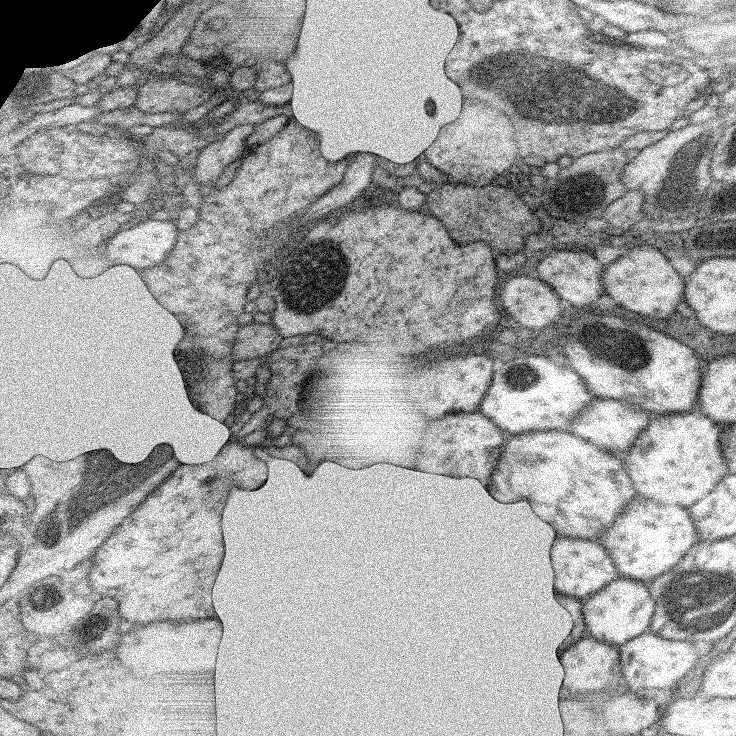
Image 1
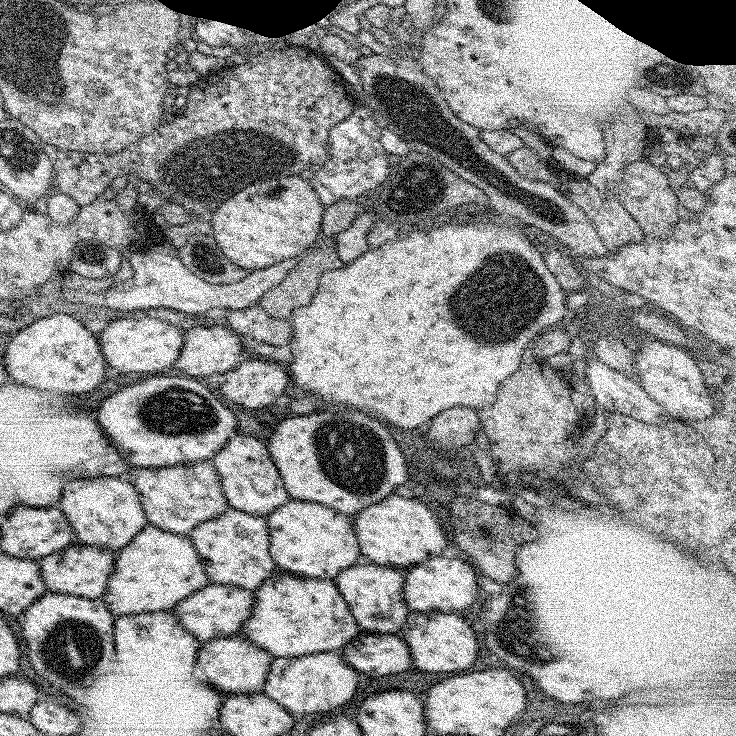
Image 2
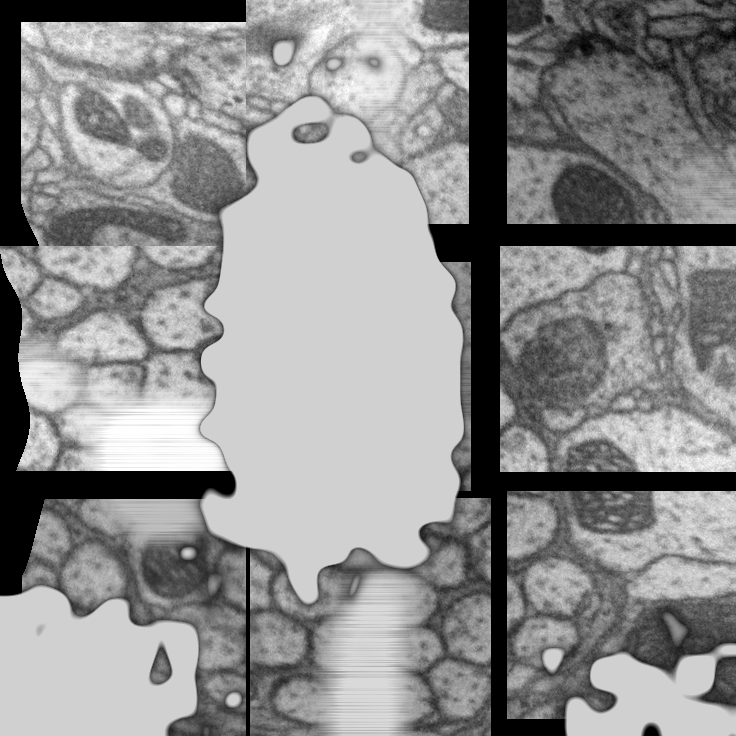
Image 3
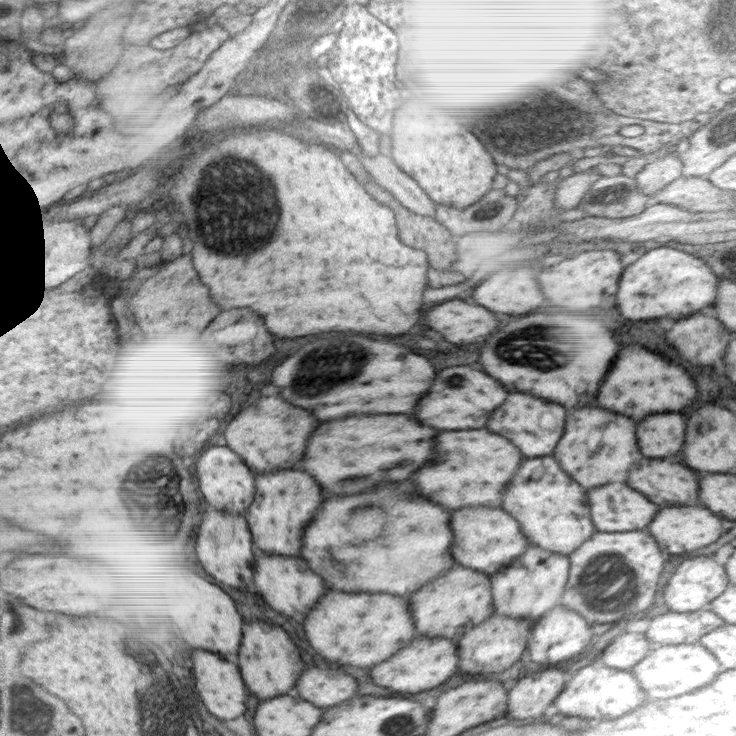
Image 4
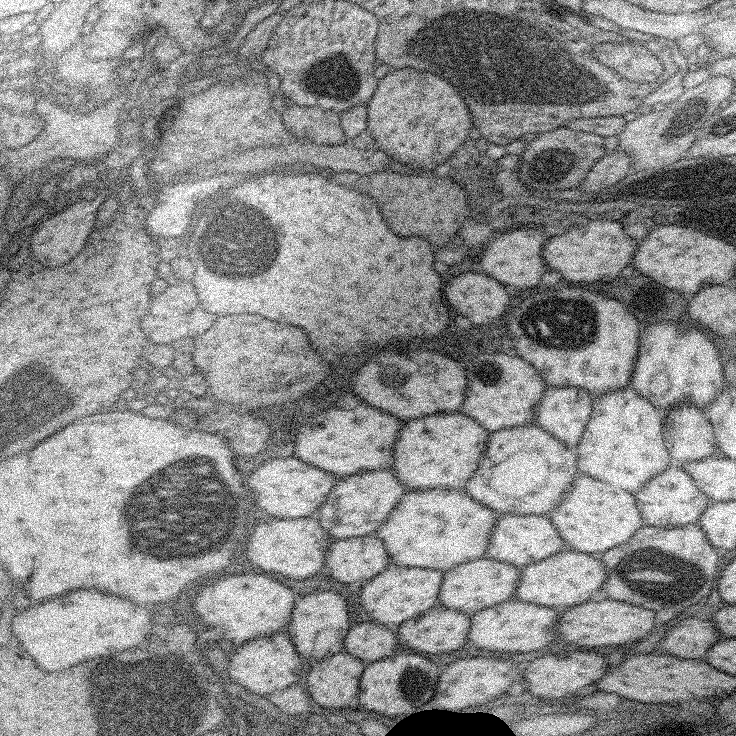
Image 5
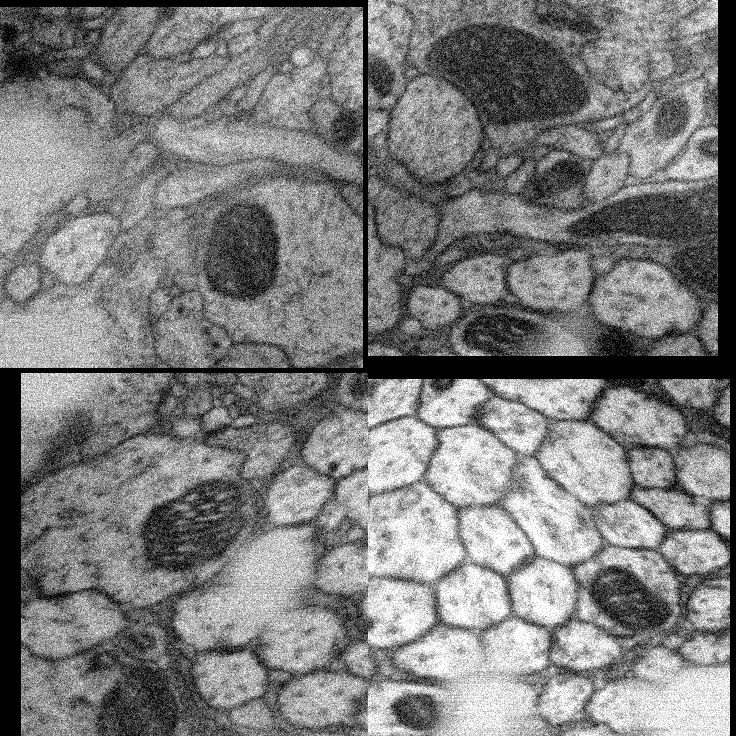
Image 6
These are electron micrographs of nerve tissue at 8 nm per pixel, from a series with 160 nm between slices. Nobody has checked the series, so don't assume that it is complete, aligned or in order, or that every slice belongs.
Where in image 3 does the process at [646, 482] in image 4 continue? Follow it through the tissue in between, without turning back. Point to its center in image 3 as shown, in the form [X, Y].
[81, 426]

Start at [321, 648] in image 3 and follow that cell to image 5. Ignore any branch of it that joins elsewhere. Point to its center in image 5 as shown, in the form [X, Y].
[439, 631]

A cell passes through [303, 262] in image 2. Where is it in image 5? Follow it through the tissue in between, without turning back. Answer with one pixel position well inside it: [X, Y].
[409, 206]

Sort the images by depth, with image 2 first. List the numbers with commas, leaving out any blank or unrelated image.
2, 4, 6, 5, 1, 3

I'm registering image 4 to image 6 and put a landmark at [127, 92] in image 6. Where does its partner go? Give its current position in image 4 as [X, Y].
[113, 79]

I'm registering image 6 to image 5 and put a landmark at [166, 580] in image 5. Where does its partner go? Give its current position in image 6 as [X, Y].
[168, 593]

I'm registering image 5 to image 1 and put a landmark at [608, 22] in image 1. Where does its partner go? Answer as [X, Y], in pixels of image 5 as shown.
[569, 0]

